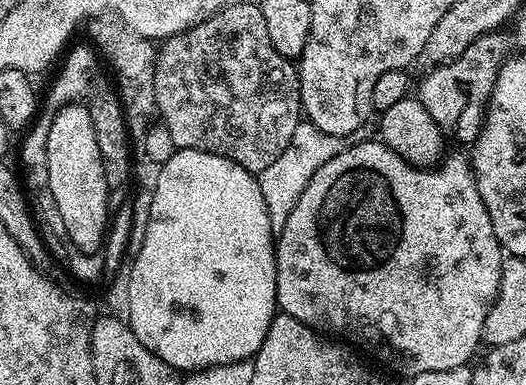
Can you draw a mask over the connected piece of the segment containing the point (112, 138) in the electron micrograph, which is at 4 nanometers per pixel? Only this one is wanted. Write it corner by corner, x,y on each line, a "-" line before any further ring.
89,44
76,45
61,58
57,66
58,78
50,85
50,97
58,107
71,103
81,103
86,106
92,119
92,127
96,131
96,143
100,147
100,155
104,163
106,184
111,190
118,191
118,188
130,177
130,153
132,154
132,142
126,132
126,121
122,118
122,103
111,78
100,64
99,54

